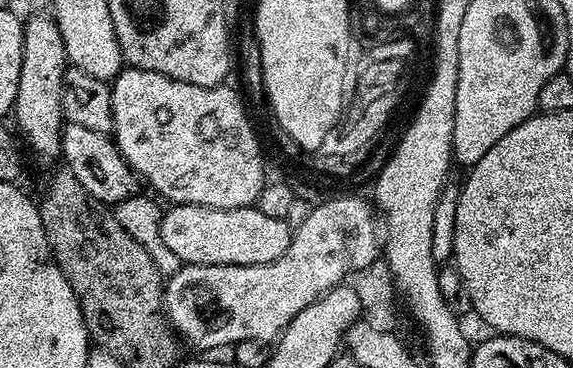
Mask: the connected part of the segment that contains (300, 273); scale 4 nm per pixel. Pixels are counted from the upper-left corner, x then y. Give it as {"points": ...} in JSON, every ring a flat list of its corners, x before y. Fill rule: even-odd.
{"points":[[339,196,336,200,327,200,324,204,319,205,315,204,310,209,308,217,292,231,291,245,285,250,285,254,281,254,281,258,277,258,273,262,265,262,264,264,183,264,175,273,168,275,165,280,166,295,168,297,175,296,173,327,179,335,179,339,186,342,191,348,192,346,195,348,223,348,226,344,227,347,234,346,237,342,245,342,246,340,268,342,267,340,272,339,271,341,274,341,287,327,288,322,297,314,301,314,301,310,305,310,305,306,309,306,314,300,324,296,329,289,339,287,352,272,363,270,375,260,380,259,381,232,377,227,377,216,372,205,368,201,367,204,359,196]]}

